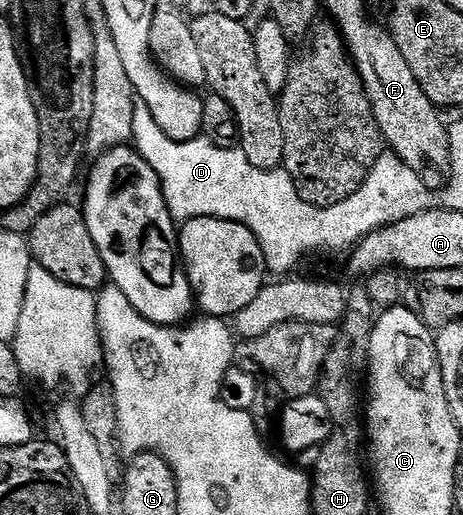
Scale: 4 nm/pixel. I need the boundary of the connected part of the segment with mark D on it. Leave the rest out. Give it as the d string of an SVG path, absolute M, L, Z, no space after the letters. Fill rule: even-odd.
M144 101L135 102L133 127L138 134L133 141L134 148L158 175L176 222L190 221L193 217L220 217L249 227L267 254L268 270L279 273L275 275L290 274L287 272L297 268L306 253L328 249L331 253L350 254L374 229L397 223L425 208L422 195L411 193L411 168L390 151L382 153L365 183L349 199L320 207L301 199L286 169L253 167L242 148L222 149L206 139L174 141L160 135Z

